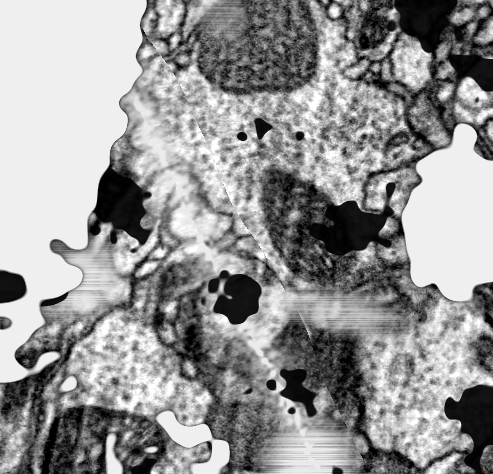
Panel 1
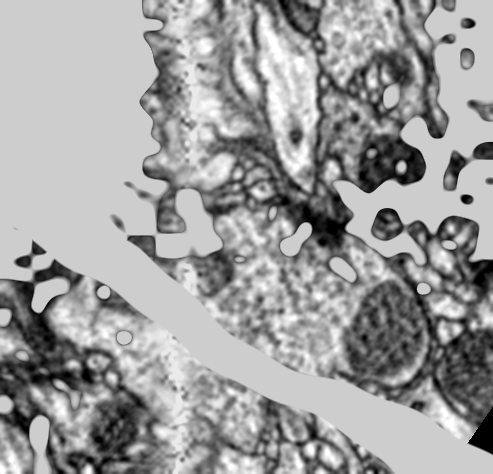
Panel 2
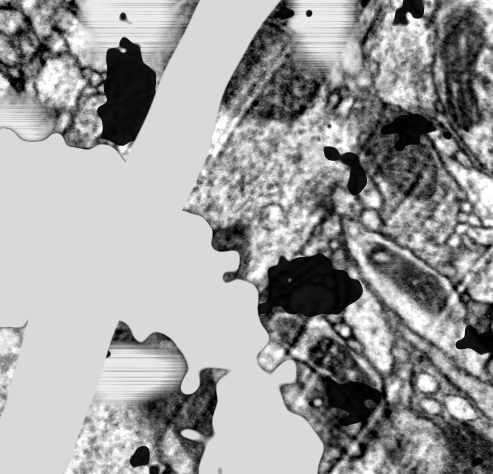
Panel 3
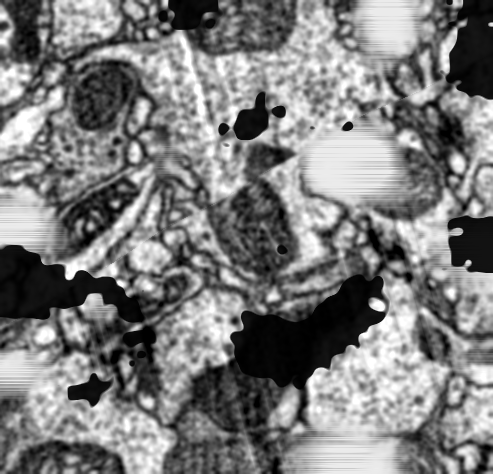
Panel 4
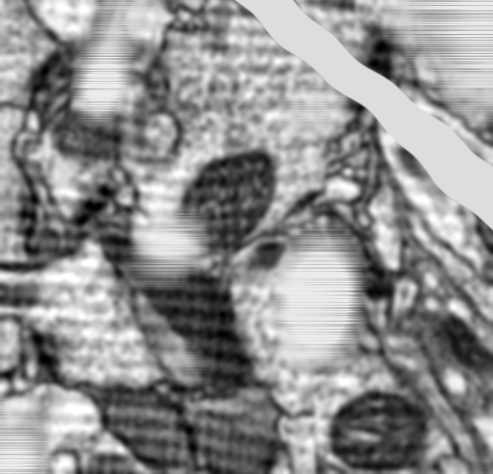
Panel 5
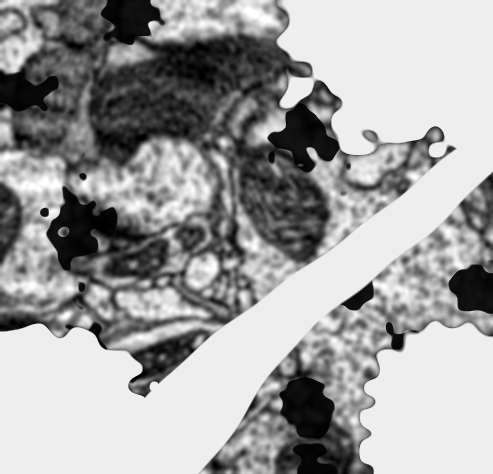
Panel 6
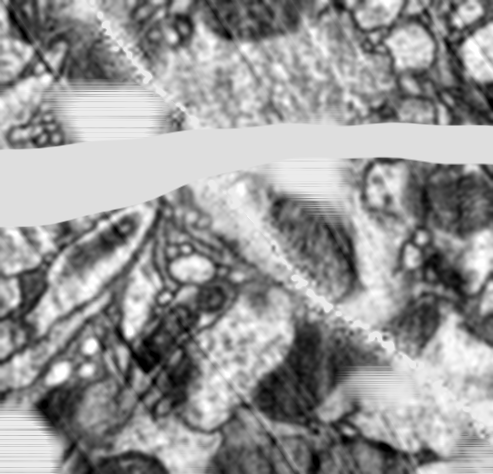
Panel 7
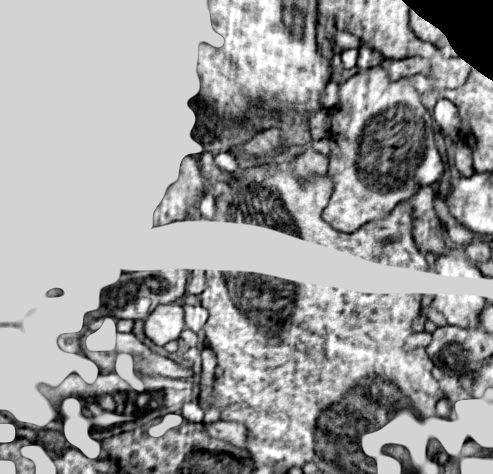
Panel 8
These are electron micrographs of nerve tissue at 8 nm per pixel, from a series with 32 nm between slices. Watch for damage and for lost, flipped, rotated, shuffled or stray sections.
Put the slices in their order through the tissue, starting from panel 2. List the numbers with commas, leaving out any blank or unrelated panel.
2, 5, 7, 3, 6, 4, 8, 1

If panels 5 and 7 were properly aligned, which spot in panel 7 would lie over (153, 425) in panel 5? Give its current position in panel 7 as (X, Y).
(356, 469)

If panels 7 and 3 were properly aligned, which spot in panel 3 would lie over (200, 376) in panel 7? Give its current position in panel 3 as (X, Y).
(315, 420)

